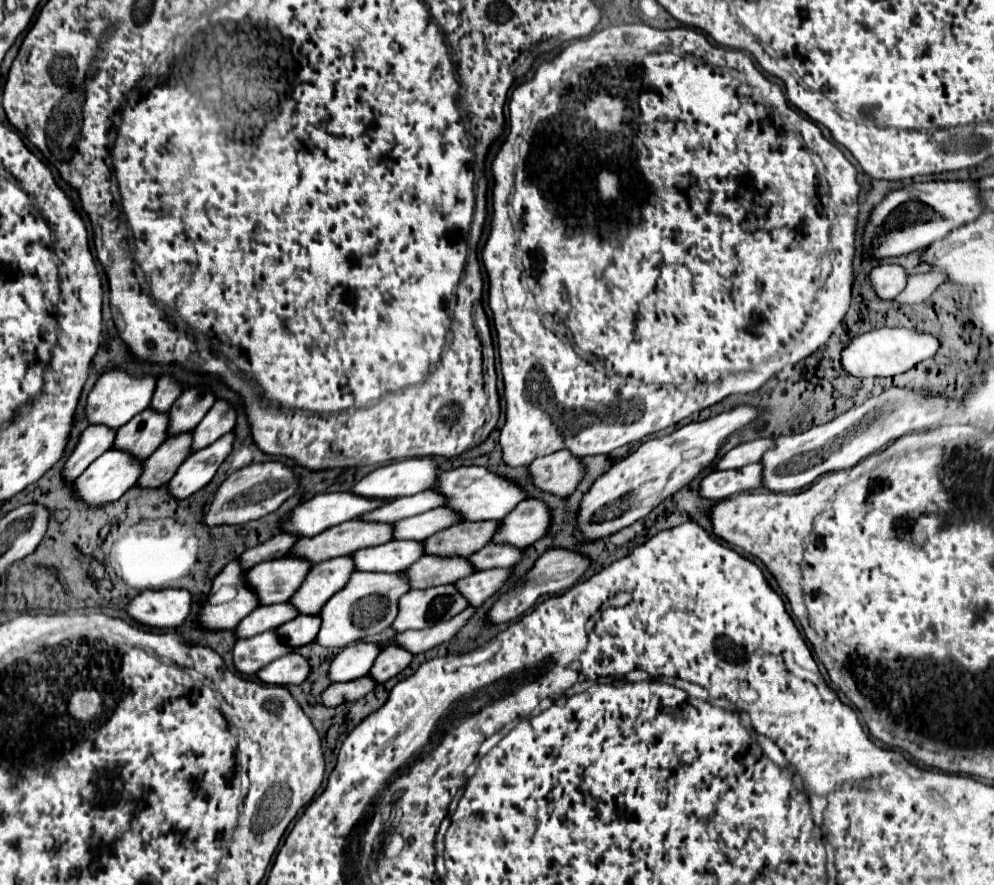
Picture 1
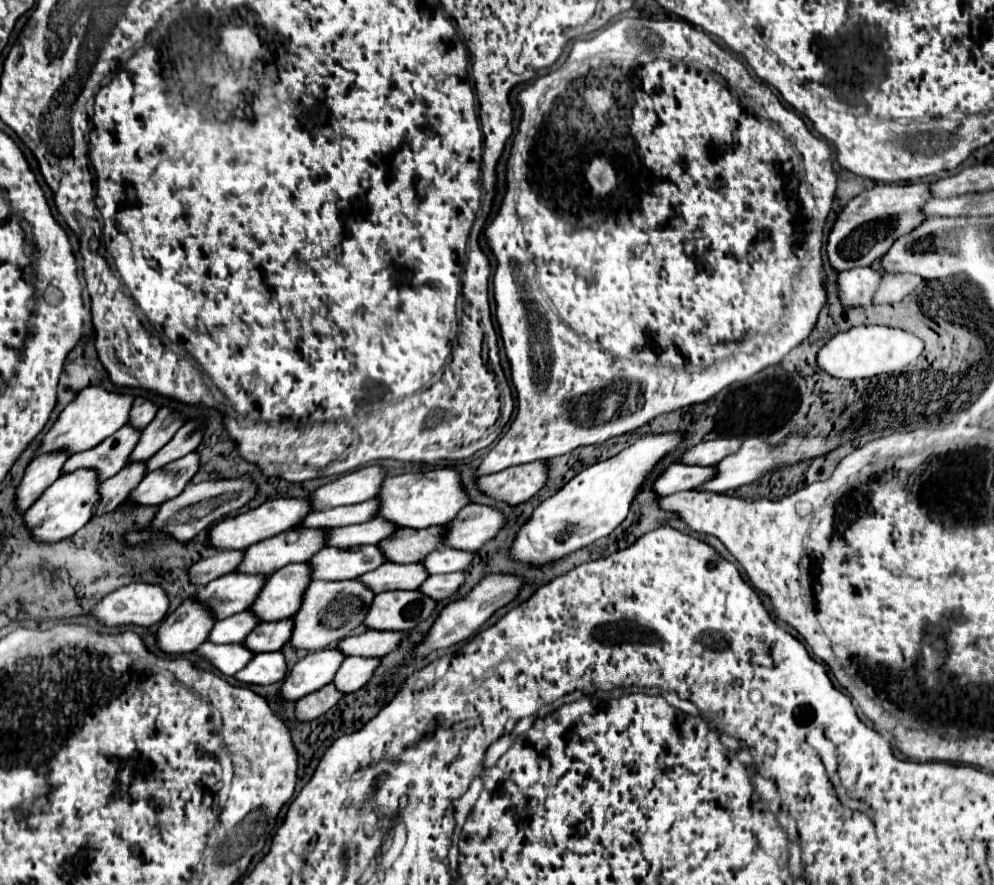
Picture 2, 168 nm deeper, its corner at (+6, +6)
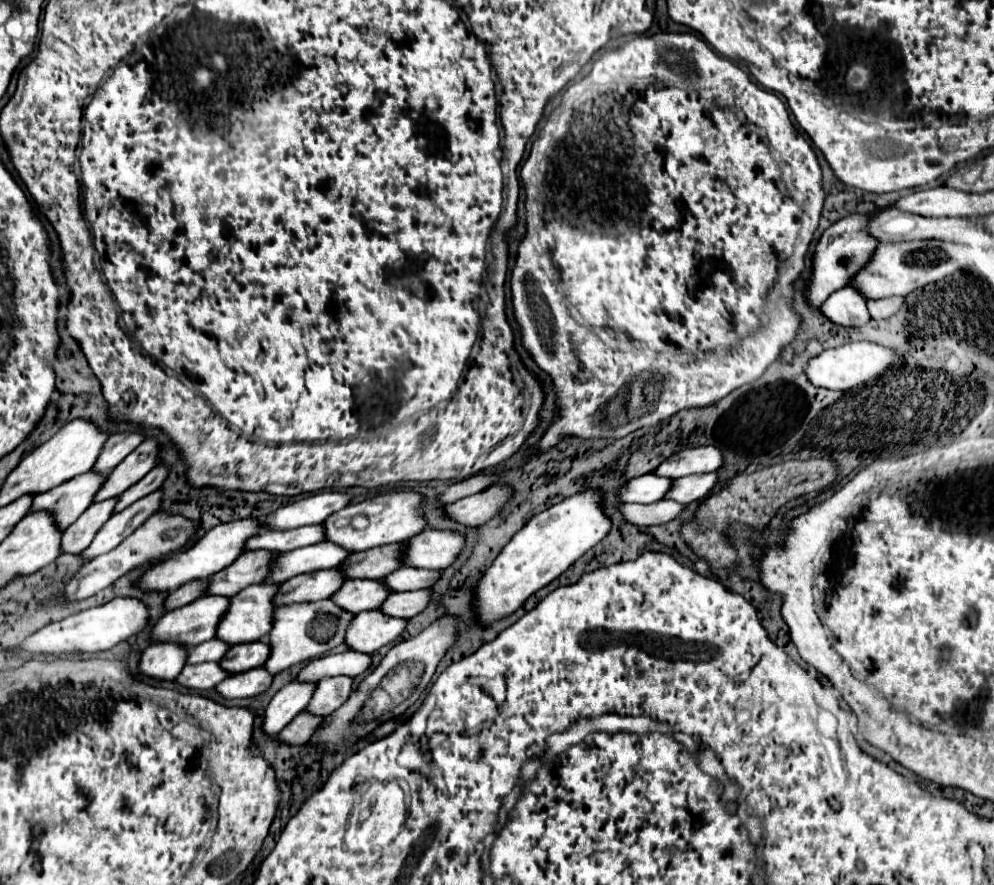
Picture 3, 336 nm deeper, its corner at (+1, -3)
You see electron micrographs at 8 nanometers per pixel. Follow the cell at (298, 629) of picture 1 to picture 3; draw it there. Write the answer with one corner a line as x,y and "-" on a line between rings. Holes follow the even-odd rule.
253,641
253,643
243,643
243,645
229,647
227,655
223,655
219,665
223,669
227,669
227,673
243,673
243,671
265,665
267,659
269,659
267,643

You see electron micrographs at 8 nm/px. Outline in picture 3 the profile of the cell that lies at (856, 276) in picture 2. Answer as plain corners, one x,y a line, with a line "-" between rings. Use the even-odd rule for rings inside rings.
849,285
831,293
821,305
821,313
831,323
843,327
863,327
871,319
867,311
867,299

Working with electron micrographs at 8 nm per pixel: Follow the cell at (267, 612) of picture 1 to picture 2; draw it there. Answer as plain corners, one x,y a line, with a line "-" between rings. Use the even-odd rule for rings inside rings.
250,610
242,614
234,614
230,618
224,618
222,622
216,622
216,626
210,632
210,642
214,644
234,644
244,642
244,638
260,624
258,616

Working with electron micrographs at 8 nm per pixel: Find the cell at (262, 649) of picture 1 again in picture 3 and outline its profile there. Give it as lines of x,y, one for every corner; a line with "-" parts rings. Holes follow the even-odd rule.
199,663
199,665
185,665
175,681
187,689
205,691
205,689
213,689
227,675
229,673
223,671
219,663

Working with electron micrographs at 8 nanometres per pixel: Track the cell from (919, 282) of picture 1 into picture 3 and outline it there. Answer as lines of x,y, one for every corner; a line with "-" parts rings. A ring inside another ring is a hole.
885,297
885,299
877,299
877,301
867,301
867,309
873,319
891,317
891,315
895,315
895,311
899,311
901,305
903,305
903,297

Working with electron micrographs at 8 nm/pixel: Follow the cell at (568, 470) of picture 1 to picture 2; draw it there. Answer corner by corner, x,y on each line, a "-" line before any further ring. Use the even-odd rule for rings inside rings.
544,460
510,466
502,472
482,476
478,480
480,490
496,500
508,504
522,504
536,496
548,482
548,466

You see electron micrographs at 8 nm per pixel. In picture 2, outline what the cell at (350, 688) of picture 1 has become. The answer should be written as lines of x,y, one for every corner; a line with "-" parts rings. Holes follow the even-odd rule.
326,684
318,692
312,692
296,702
296,718
300,722
310,722
318,716
322,716
326,710
330,710
344,694
336,690
334,684

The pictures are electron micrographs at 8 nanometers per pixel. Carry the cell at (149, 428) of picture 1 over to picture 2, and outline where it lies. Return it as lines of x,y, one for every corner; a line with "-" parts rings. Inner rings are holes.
122,426
118,434
112,434
106,438
106,442
100,442
94,446
94,450
84,450
82,454
74,454
66,460
62,472
72,472
78,468
94,468
100,474
100,480
112,478
118,474
130,460
130,450
134,450
134,444
138,444
140,430
134,430
134,426

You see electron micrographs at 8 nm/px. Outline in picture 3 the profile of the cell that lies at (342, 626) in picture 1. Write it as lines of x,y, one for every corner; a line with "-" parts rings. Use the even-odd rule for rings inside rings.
331,599
277,607
275,615
273,615
271,635
267,635
267,639
265,639
265,643
269,643
269,647
271,647
271,655
263,667
267,667
267,671
271,671
271,675
277,675
283,669
289,669
291,665
323,657
329,649
335,649
343,643
345,631
349,627
351,619
353,619
353,613
339,609

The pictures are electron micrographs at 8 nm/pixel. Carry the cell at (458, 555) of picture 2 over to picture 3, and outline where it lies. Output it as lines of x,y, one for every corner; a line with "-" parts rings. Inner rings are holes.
401,567
399,571
393,571
391,575
383,577
381,583
387,583
393,593
399,591
415,591
415,589
427,589
441,577
441,571
429,571
429,569
413,569
413,567

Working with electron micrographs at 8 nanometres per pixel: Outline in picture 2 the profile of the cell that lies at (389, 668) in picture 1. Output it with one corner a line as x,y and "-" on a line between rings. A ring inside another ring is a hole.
350,656
350,658
344,660
338,674
334,676
334,684
344,694
356,692
370,682
370,678
372,678
372,674
376,672
378,666
380,666
380,658

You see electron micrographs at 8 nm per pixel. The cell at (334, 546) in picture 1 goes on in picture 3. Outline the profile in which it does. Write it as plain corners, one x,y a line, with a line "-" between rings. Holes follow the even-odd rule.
247,551
231,563
231,567
225,567
223,571
217,571
207,579
207,589
203,595
223,595
233,597
247,585
261,583
265,575
269,573
269,563
277,555
269,551

